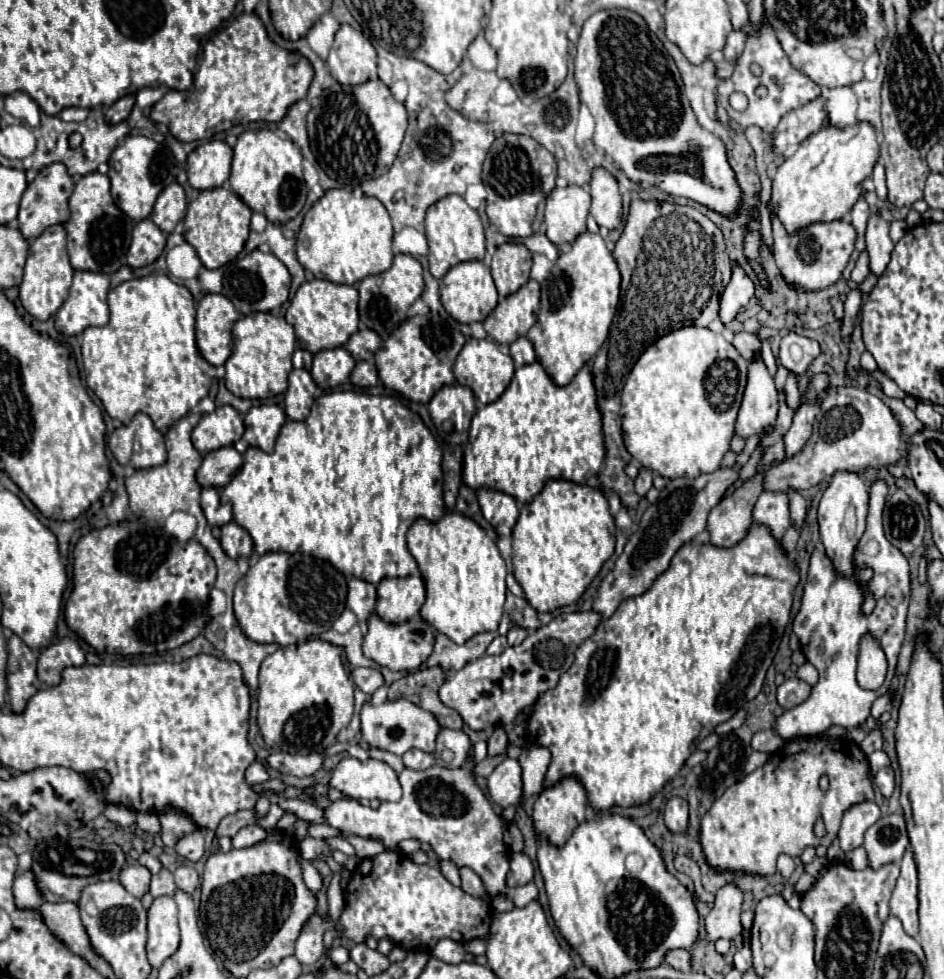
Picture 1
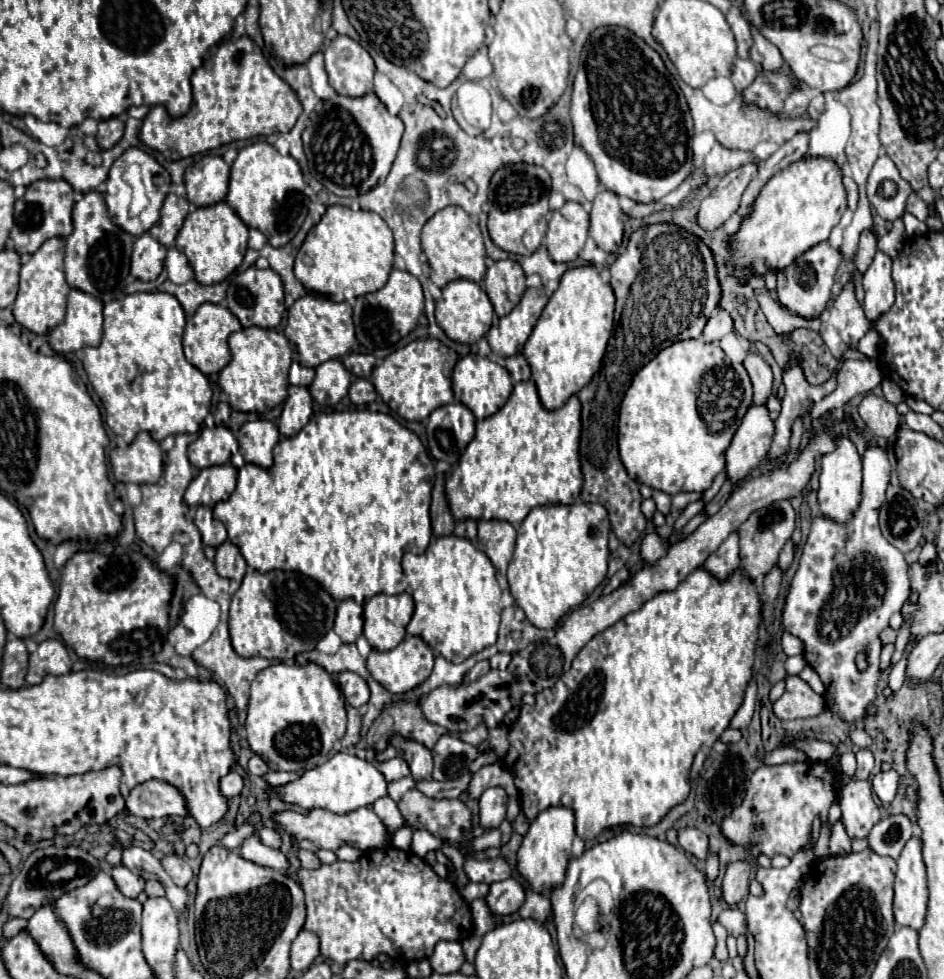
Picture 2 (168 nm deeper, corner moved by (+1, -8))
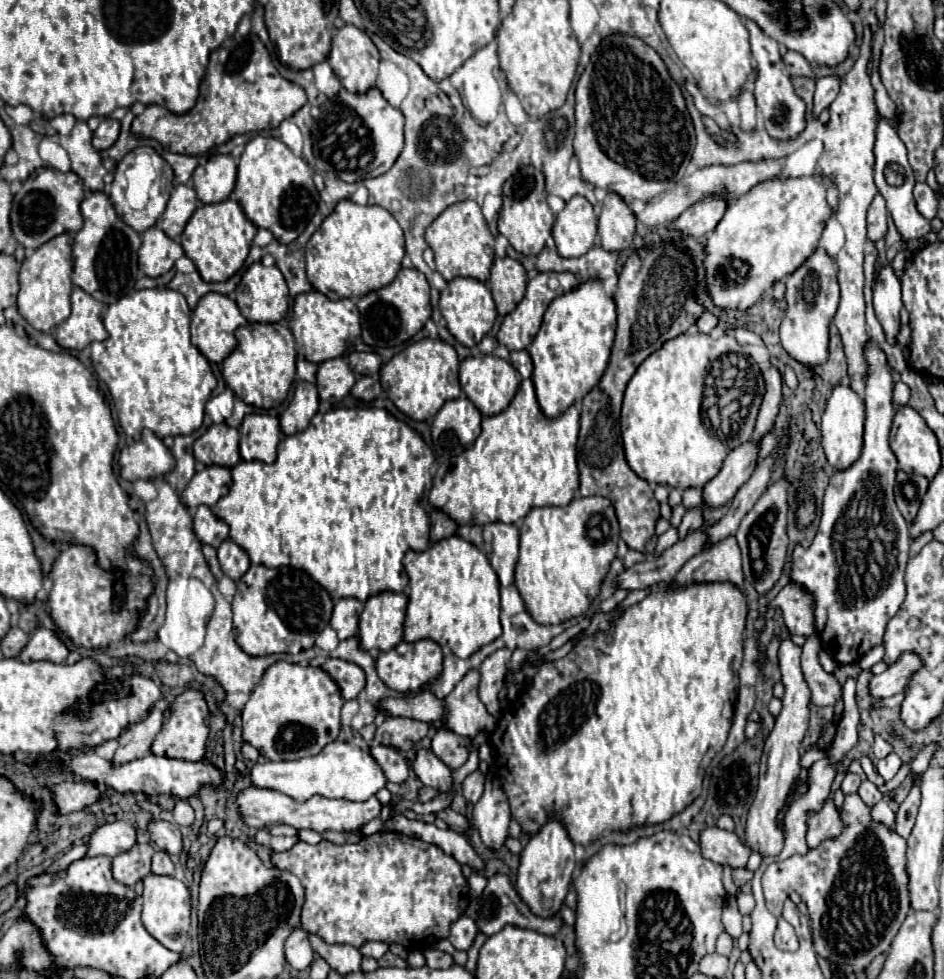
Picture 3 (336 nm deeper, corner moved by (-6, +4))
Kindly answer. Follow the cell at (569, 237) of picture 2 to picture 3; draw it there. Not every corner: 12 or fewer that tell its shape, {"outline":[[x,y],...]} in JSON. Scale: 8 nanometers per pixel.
{"outline":[[573,197],[555,217],[561,257],[585,255],[597,217],[585,197]]}

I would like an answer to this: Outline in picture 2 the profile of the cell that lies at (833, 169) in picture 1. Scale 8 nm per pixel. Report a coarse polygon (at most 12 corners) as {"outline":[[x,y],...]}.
{"outline":[[802,157],[734,233],[736,277],[788,267],[848,207],[842,167]]}

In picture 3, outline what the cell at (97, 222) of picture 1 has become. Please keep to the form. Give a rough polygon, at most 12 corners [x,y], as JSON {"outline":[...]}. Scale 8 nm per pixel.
{"outline":[[105,193],[81,203],[73,283],[111,305],[135,291],[141,235]]}

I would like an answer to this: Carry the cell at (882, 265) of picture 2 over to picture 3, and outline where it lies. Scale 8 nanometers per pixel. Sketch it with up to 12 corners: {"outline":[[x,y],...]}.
{"outline":[[881,267],[873,285],[875,315],[889,345],[901,331],[901,283]]}

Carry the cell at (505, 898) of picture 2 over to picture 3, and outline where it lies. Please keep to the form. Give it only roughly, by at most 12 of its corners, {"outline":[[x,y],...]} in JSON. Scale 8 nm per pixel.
{"outline":[[489,877],[465,915],[487,937],[505,925],[555,935],[559,915],[539,919],[509,877]]}

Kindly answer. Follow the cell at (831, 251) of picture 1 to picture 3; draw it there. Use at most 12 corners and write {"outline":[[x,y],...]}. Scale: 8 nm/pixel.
{"outline":[[819,249],[785,279],[781,345],[803,367],[829,355],[835,261]]}

